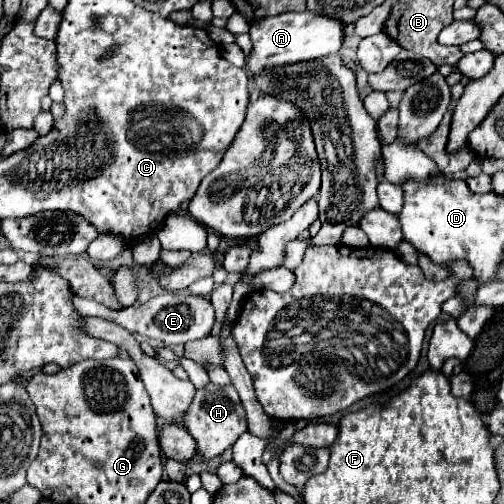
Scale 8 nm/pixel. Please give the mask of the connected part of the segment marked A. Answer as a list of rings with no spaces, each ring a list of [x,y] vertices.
[[[290,11],[274,17],[264,17],[252,23],[250,39],[252,39],[252,51],[248,55],[246,67],[250,77],[254,77],[258,73],[264,73],[282,65],[322,59],[330,53],[336,53],[342,45],[342,23],[324,15],[314,15],[310,11],[302,11],[302,13]]]

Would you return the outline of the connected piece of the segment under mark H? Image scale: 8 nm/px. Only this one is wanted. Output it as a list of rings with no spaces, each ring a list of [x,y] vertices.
[[[210,383],[202,391],[196,391],[196,397],[188,409],[184,427],[194,435],[196,445],[198,445],[198,453],[202,457],[212,459],[212,457],[222,455],[248,429],[246,427],[246,411],[244,411],[244,405],[238,397],[238,391],[232,385],[218,387],[214,383]]]

